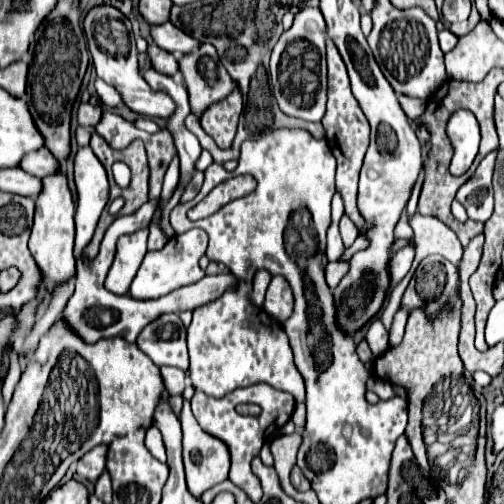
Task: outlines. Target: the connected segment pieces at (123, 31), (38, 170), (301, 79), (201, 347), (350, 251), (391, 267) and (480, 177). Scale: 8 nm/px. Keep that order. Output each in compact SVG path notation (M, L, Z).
M108 4L90 8L90 12L84 16L84 34L96 74L122 94L126 106L148 118L170 118L176 112L176 102L168 94L152 90L142 78L142 74L138 74L138 52L136 52L130 20L118 8Z
M40 148L24 156L24 160L20 162L20 168L38 178L44 178L44 176L52 176L60 172L60 162L56 160L56 156L52 156L52 152L48 152L48 148Z
M304 8L296 14L294 24L286 30L270 58L270 76L272 92L280 110L288 116L302 118L308 122L320 122L326 112L326 24L320 14L320 8Z
M236 280L236 288L228 288L220 298L193 310L188 326L190 382L194 390L214 398L222 398L236 388L266 382L304 402L304 380L292 360L290 340L280 322L272 320L264 308L252 306L250 292L252 280Z
M359 235L356 240L354 241L354 243L352 244L352 246L350 246L350 248L346 249L346 252L344 252L344 254L341 256L341 258L339 259L339 261L341 262L345 262L345 261L349 261L350 258L357 252L363 249L366 249L369 245L369 241L366 238L363 238L362 235Z
M406 246L392 254L392 260L388 262L388 276L392 276L392 284L398 284L410 270L410 264L414 260L414 246Z
M496 150L488 154L476 168L474 176L458 190L456 200L466 208L472 220L486 222L494 210L494 196L492 196L492 172L494 172Z

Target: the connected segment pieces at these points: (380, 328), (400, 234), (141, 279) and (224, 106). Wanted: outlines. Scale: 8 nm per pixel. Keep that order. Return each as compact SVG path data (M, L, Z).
M376 318L370 324L370 330L366 334L366 340L368 340L374 356L380 356L380 354L384 354L388 350L388 332L386 332L384 324L380 324L380 318Z
M401 217L398 221L396 227L395 227L395 237L400 239L412 239L413 237L413 231L408 225L408 221L406 217Z
M192 228L186 234L172 236L168 244L162 250L156 252L146 252L144 262L130 286L130 296L138 300L148 300L148 298L160 298L168 294L168 290L176 290L184 284L192 284L196 280L204 278L204 270L199 266L200 258L205 255L208 246L208 235L204 230Z
M236 88L232 96L212 104L200 118L202 128L214 138L214 142L222 150L228 150L232 146L240 112L242 112L242 94Z

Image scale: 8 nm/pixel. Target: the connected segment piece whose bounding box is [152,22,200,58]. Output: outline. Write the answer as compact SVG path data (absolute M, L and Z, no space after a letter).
M166 22L162 26L152 26L152 38L160 48L168 50L176 58L182 58L188 52L194 52L196 48L200 48L200 42L196 38L188 36L186 32L176 28L172 22Z

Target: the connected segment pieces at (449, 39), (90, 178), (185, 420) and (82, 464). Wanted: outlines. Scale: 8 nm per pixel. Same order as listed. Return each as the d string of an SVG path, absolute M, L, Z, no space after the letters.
M442 30L442 32L438 34L438 38L440 38L440 48L442 48L444 52L450 52L450 50L456 46L456 40L458 40L458 36L452 34L450 30Z
M80 148L74 158L74 182L78 192L76 206L76 246L74 256L80 258L84 246L92 240L98 218L108 202L108 178L102 162L90 148Z
M184 402L184 408L180 412L180 420L182 420L182 432L184 432L184 468L186 468L186 484L188 484L188 490L200 498L208 488L224 482L228 478L228 468L230 468L230 452L228 452L228 446L204 432L200 428L200 424L196 424L196 418L192 416L192 410L190 410L190 404Z
M104 444L92 448L92 452L88 452L84 458L78 460L78 464L76 464L78 476L96 482L98 476L106 470L106 454L108 454L108 446L104 446Z

